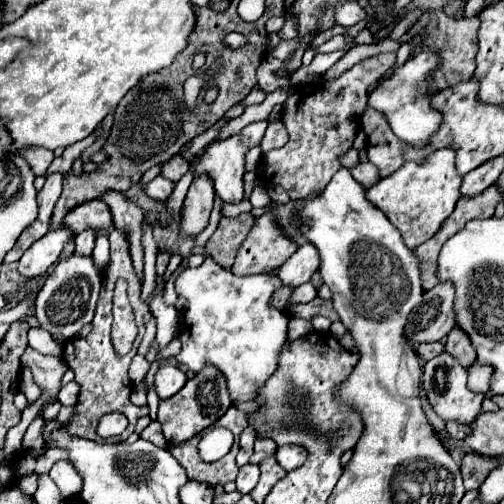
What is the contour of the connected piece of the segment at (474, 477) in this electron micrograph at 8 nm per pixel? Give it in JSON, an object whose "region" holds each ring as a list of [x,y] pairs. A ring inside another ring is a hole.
{"region":[[[466,453],[464,459],[462,459],[462,471],[468,477],[468,483],[464,483],[466,491],[478,489],[484,483],[484,479],[488,477],[488,473],[498,465],[500,463],[494,457],[484,457],[484,455],[478,455],[478,453]]]}

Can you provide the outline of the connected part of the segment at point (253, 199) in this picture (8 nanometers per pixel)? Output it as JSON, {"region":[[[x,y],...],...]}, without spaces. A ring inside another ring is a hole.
{"region":[[[262,185],[254,187],[254,191],[250,195],[250,203],[252,203],[252,207],[266,207],[270,203],[270,197]]]}

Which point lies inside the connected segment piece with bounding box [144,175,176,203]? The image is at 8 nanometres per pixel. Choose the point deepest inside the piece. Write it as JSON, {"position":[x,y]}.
{"position":[160,189]}

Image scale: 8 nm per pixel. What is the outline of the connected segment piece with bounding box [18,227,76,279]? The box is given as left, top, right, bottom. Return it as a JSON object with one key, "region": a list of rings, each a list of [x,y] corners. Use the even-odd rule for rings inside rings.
{"region":[[[66,227],[46,233],[42,239],[32,243],[32,247],[28,247],[24,251],[24,255],[20,257],[20,263],[18,263],[18,271],[26,279],[44,275],[48,271],[48,267],[52,267],[60,259],[60,253],[64,251],[66,243],[70,239],[74,239],[74,235],[76,233]]]}

